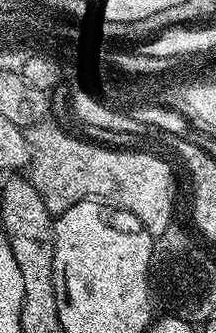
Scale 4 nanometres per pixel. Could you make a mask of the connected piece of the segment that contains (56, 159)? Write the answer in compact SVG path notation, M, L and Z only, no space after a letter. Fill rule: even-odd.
M35 123L26 128L25 134L31 150L29 178L52 216L57 217L65 209L86 199L98 199L133 213L133 217L137 217L153 237L165 233L172 226L177 178L170 164L147 149L118 150L104 146L102 151L95 151L98 143L83 137L78 139L62 131L57 124L50 123Z

